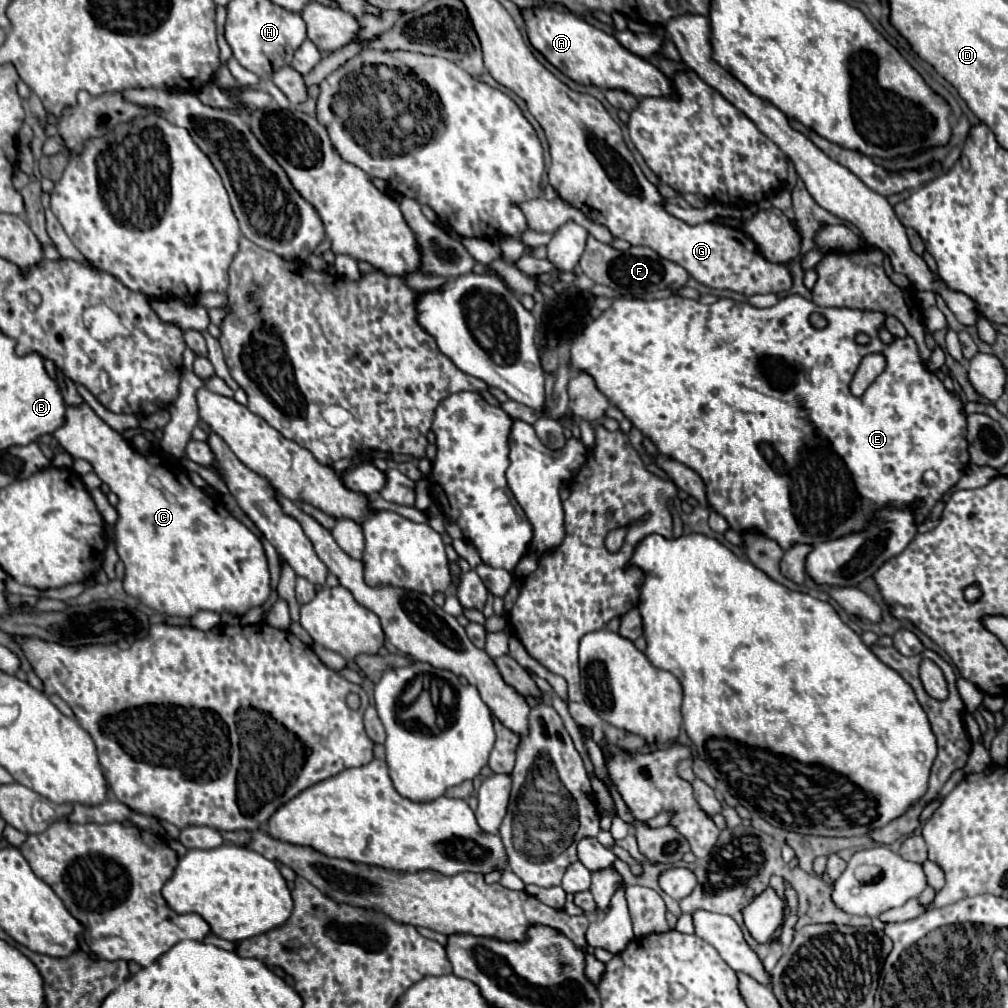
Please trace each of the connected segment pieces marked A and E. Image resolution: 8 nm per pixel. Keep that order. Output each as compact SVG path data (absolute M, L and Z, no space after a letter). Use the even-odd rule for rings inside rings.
M526 8L524 12L526 32L530 38L530 44L562 74L572 78L578 84L584 86L598 86L602 90L616 88L634 94L636 98L654 96L660 98L662 94L674 94L670 90L670 78L660 72L654 64L648 60L628 52L614 36L590 26L588 22L580 20L578 16L570 12L556 12L552 8Z
M790 294L782 298L776 306L770 308L754 308L746 302L734 302L730 298L722 298L714 304L700 304L698 300L690 298L664 298L664 300L614 300L612 306L602 312L600 318L596 318L592 324L584 328L584 332L574 338L572 344L572 358L570 364L574 368L586 370L594 380L600 392L618 406L624 416L644 434L648 436L656 446L658 452L662 452L668 458L674 458L688 468L692 468L706 484L706 500L708 506L726 518L732 530L738 532L760 532L768 538L776 540L782 550L788 550L794 544L818 544L834 538L842 538L846 534L854 534L858 530L864 530L870 524L870 518L874 510L880 510L884 506L892 508L910 508L914 514L916 524L922 524L930 514L936 502L942 500L942 496L954 488L962 476L962 468L968 464L968 442L966 442L966 412L964 404L960 402L958 394L952 394L946 390L946 386L936 378L934 372L928 370L928 366L922 362L918 354L918 346L914 338L894 338L892 344L884 344L878 338L880 322L884 322L884 314L880 312L864 312L864 310L850 310L850 308L820 308L814 302L808 302L806 298L798 294ZM812 312L820 312L828 324L822 330L816 330L810 326L808 318ZM864 332L870 336L870 342L866 346L854 342L856 334ZM866 354L882 354L886 358L886 370L866 388L866 392L856 398L850 394L850 382L854 378L854 372L860 364L860 360ZM924 470L936 470L940 476L940 484L936 488L928 488L922 482Z

